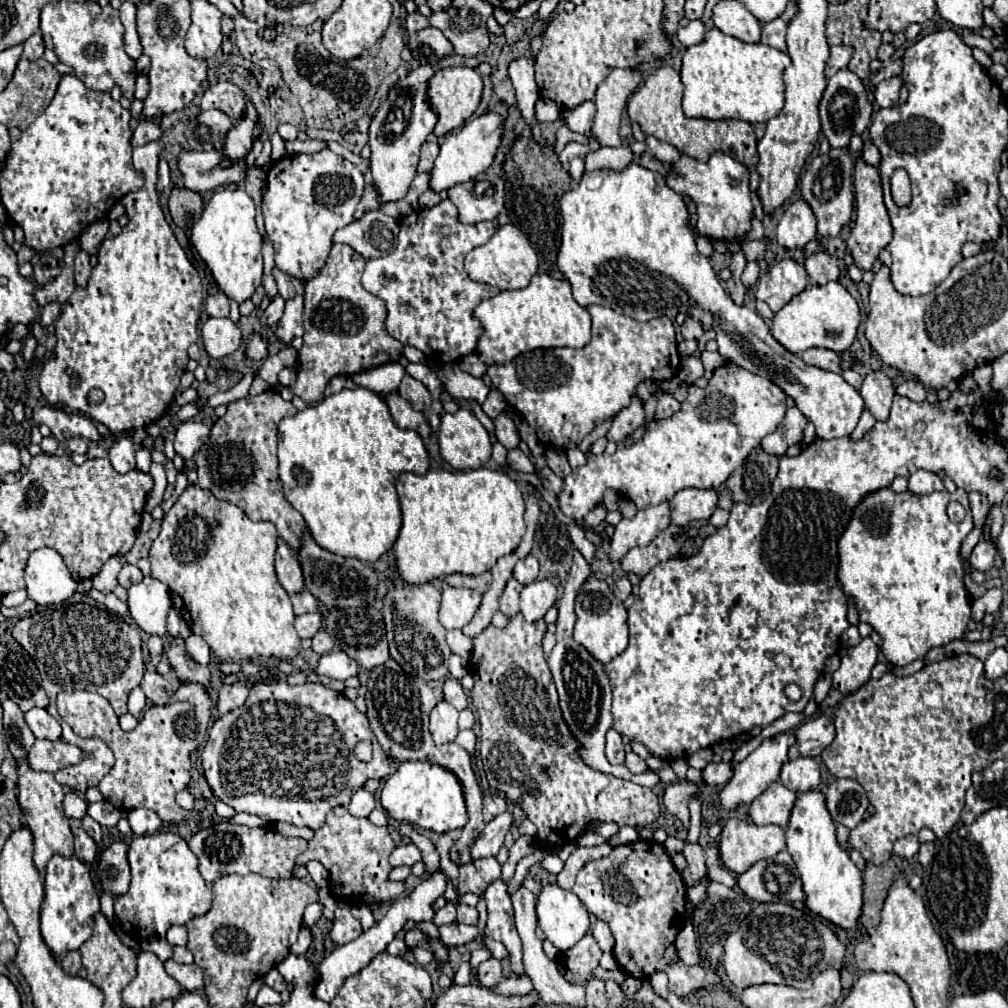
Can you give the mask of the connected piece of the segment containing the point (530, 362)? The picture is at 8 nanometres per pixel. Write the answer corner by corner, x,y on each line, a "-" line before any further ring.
588,306
586,310
592,316
592,340
584,348
532,350
506,366
494,364
486,372
506,402
536,430
546,448
578,446
596,424
614,418
630,404
642,380
664,382
680,370
674,326
668,316
638,322
604,306

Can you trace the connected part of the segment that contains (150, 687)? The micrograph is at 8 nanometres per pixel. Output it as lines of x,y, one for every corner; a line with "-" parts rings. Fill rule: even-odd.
148,670
144,674
144,680
142,680
140,688
144,690
144,694
146,694
148,700
152,700
154,704
160,704
160,706
168,704
170,696
174,694
172,684
164,676
160,676
158,672
154,672
154,670

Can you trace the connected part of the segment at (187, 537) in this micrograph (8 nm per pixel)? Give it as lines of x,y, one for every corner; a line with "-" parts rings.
190,484
184,492
182,492
182,498
170,508
170,512
164,516
162,520
162,530
158,534
158,538
152,542
152,548
150,548
150,564
152,564
152,576
158,578
160,582
164,582
168,588
170,588
170,594
172,594
172,602
174,602
174,608
180,610
182,618
186,620
186,624
190,626
190,630
198,636
202,636
210,650
222,658
222,660
234,660
234,662
248,662
248,660
258,660
258,658
278,658
278,660
290,660
294,658
298,652
300,652
300,636
296,634
294,630
294,612
292,612
292,602
290,602
290,596
286,594
286,590
278,584
278,578
276,578
276,572
274,572
274,552
276,552
276,526
272,522
254,522
250,520
242,508
230,504
230,502
224,502
224,500
218,500
214,498
214,494
210,490
202,490
194,484

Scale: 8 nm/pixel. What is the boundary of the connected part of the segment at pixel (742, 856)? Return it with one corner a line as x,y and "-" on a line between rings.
728,818
720,834
720,862
734,874
746,872
758,860
776,856
786,848
784,828
756,826
750,820

